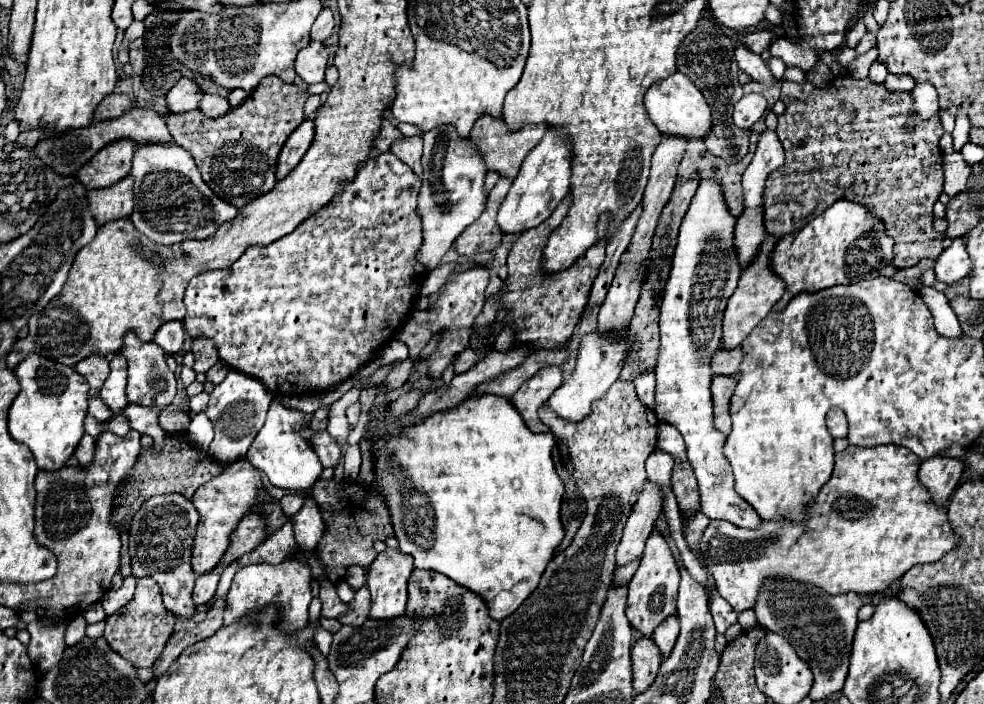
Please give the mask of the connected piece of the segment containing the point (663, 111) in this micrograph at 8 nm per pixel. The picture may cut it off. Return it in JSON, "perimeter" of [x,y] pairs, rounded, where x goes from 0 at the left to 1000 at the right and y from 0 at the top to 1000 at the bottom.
{"perimeter":[[[692,102],[682,105],[680,111],[674,111],[670,116],[666,116],[655,139],[655,156],[658,165],[662,168],[662,173],[668,179],[668,185],[672,190],[688,190],[688,193],[698,193],[698,196],[714,196],[721,182],[723,182],[723,156],[721,148],[716,145],[714,134],[710,131],[710,125]]]}

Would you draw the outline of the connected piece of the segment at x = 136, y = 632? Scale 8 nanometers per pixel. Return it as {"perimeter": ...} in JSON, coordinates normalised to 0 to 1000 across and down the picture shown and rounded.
{"perimeter":[[[141,821],[135,852],[127,858],[121,869],[107,878],[107,909],[121,932],[131,938],[137,949],[153,949],[155,938],[164,932],[168,912],[176,901],[178,884],[180,875],[166,861],[162,830],[151,821]]]}

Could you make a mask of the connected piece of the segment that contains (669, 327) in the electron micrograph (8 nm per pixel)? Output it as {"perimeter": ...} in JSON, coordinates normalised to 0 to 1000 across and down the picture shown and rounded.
{"perimeter":[[[725,253],[712,256],[690,324],[680,403],[670,435],[672,500],[666,520],[666,588],[670,599],[684,602],[696,622],[698,651],[710,688],[712,727],[723,739],[735,736],[755,750],[767,750],[773,736],[745,693],[745,670],[735,648],[737,619],[725,608],[725,574],[721,563],[721,540],[725,537],[721,506],[733,494],[735,440],[753,392],[745,347],[747,318],[749,310],[741,301],[735,264]]]}

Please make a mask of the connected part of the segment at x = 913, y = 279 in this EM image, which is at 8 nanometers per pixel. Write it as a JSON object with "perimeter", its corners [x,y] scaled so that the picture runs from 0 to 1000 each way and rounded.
{"perimeter":[[[936,369],[932,378],[928,378],[928,381],[918,381],[918,384],[914,384],[912,386],[912,392],[910,392],[910,398],[916,398],[918,403],[924,403],[926,409],[934,409],[936,406],[936,386],[938,384],[944,384],[944,381],[948,381],[950,378],[950,369]]]}

